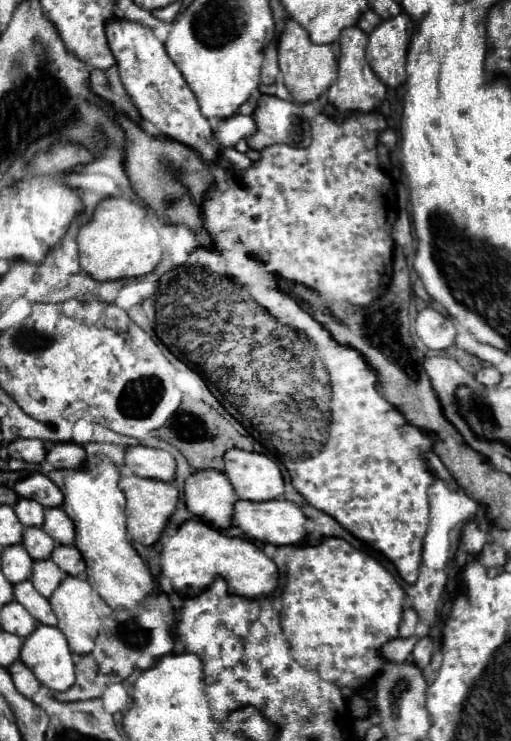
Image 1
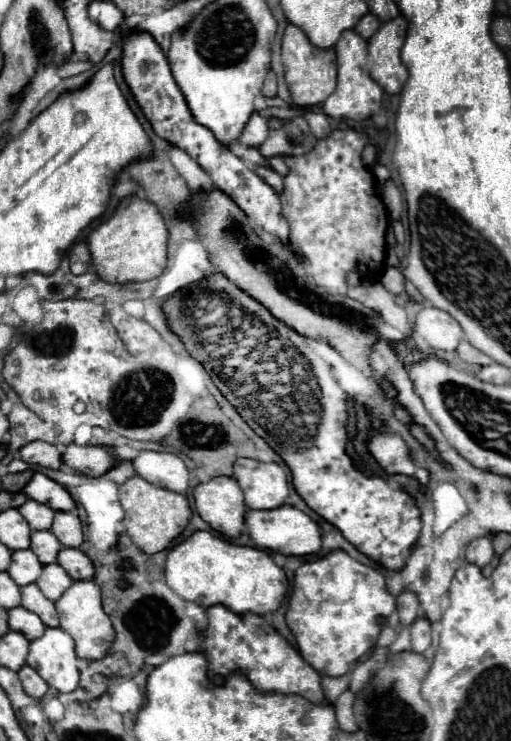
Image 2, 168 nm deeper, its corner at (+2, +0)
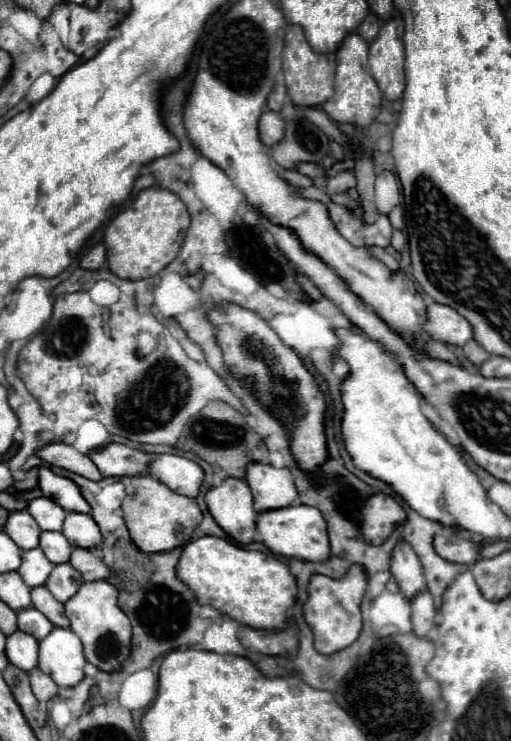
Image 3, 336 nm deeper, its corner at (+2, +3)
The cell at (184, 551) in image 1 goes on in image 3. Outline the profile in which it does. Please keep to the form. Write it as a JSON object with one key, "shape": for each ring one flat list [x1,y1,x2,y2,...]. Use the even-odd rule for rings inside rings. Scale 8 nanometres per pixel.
{"shape":[[216,536,196,538,184,546,178,562,178,578,192,588,200,604,208,604,250,628,268,632,288,626,286,610,294,606,298,590,284,559,240,548]]}

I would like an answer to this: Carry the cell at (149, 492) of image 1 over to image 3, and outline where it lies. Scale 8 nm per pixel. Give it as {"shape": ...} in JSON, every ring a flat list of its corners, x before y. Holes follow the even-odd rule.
{"shape":[[134,476,128,478,126,486,126,498,122,502,124,520,130,532,130,538,142,552,170,552,178,546,184,546,190,542,192,532,202,522,202,512,196,504,196,500,172,492,166,484,156,480,154,476]]}

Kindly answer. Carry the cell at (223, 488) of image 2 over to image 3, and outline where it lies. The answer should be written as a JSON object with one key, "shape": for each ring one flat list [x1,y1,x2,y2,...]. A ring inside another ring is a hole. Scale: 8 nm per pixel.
{"shape":[[228,478,222,486,208,490,206,504,218,526,236,542,250,544,256,538,256,518,252,492,244,480]]}

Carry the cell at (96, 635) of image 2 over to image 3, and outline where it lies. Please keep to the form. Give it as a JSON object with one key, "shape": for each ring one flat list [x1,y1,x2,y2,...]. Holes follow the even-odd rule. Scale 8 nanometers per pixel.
{"shape":[[108,580,84,582,76,596,72,596,66,604,66,616,70,620,70,628,78,634,84,644,84,656,90,664,104,672,122,670,124,660,130,656,130,618,118,608,118,590]]}

